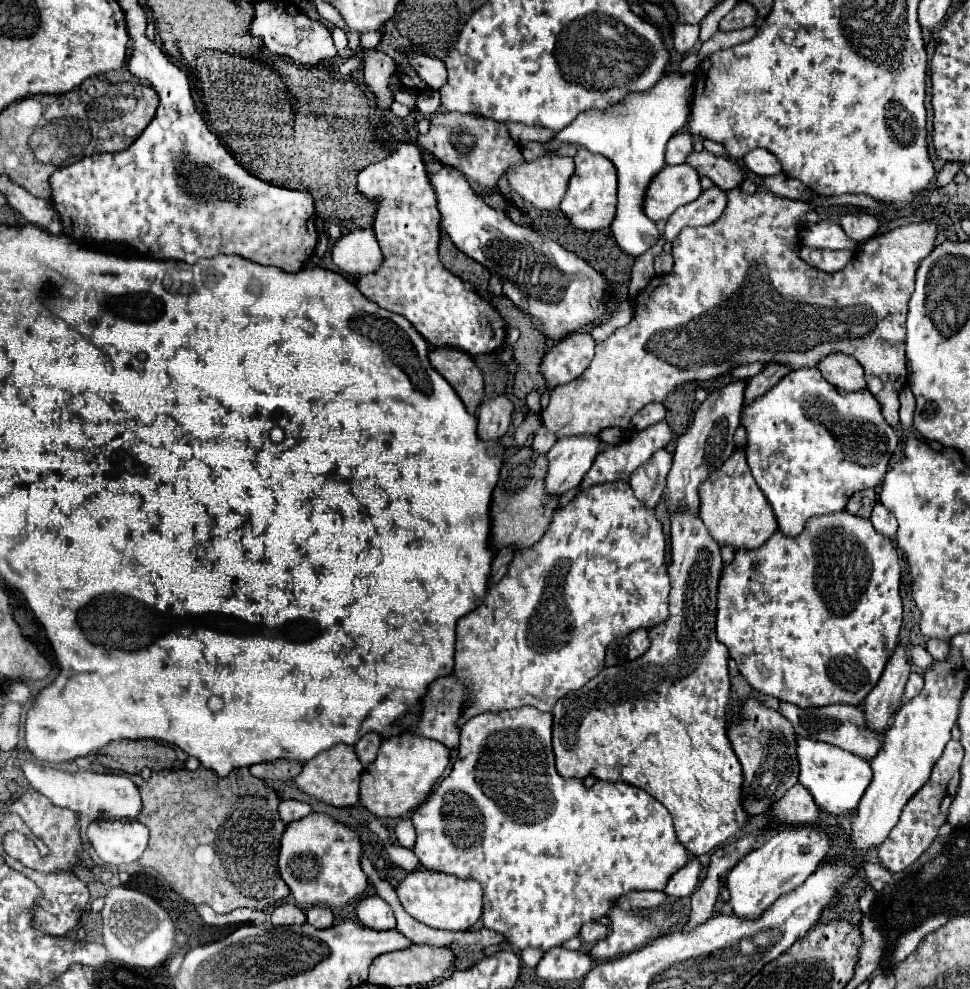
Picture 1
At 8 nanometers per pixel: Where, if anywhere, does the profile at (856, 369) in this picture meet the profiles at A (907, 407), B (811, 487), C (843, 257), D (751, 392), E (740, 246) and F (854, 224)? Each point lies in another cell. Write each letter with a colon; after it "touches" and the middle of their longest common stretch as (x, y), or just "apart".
A: apart
B: touches (836, 386)
C: apart
D: apart
E: touches (852, 357)
F: apart

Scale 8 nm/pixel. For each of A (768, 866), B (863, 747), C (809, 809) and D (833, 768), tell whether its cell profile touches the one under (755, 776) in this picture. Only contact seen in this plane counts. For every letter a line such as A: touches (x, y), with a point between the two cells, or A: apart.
A: apart
B: touches (788, 721)
C: touches (781, 795)
D: touches (796, 758)

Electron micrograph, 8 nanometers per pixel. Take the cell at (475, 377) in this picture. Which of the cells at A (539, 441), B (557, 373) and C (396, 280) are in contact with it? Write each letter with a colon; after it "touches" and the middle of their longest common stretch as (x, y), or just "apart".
A: apart
B: apart
C: touches (454, 347)

